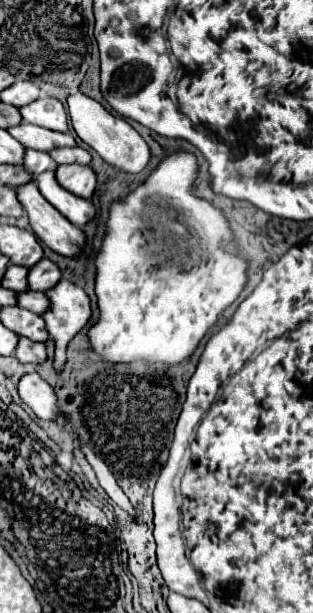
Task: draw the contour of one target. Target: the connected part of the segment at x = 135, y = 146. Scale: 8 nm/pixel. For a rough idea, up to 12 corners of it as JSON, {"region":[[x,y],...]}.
{"region":[[84,94],[68,96],[76,134],[108,164],[138,174],[150,146]]}

